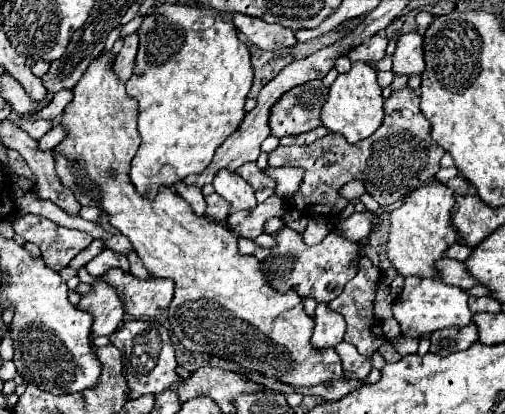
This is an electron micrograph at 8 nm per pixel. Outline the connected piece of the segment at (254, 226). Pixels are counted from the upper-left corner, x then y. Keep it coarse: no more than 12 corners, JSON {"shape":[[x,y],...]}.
{"shape":[[277,195],[253,211],[227,217],[233,231],[247,239],[265,233],[265,223],[285,211]]}

